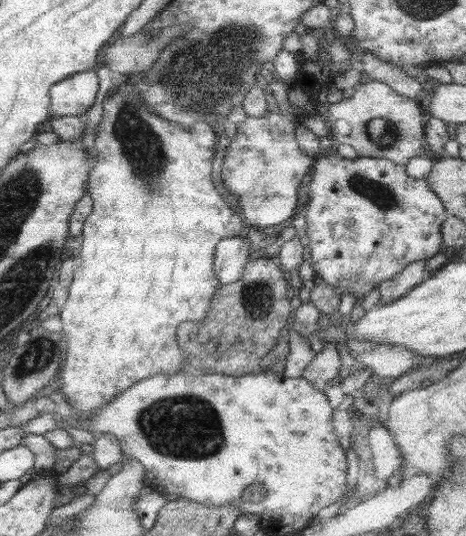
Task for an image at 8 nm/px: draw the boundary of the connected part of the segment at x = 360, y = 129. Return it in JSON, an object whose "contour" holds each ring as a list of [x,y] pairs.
{"contour":[[[363,80],[362,85],[356,86],[356,91],[351,99],[343,99],[339,103],[327,105],[327,123],[329,136],[335,144],[350,145],[359,156],[376,157],[391,160],[396,164],[406,165],[414,157],[423,155],[422,147],[425,145],[423,108],[414,99],[398,95],[385,83]]]}

